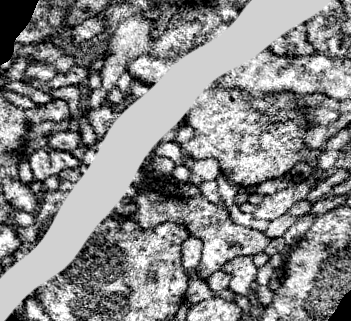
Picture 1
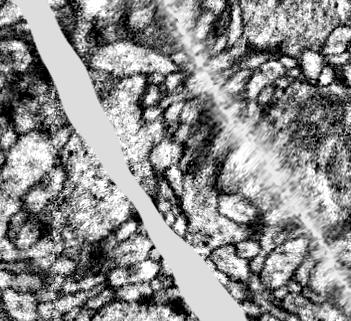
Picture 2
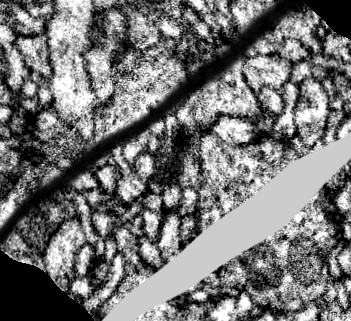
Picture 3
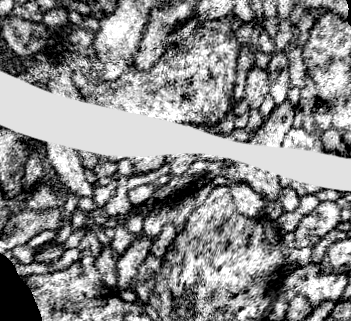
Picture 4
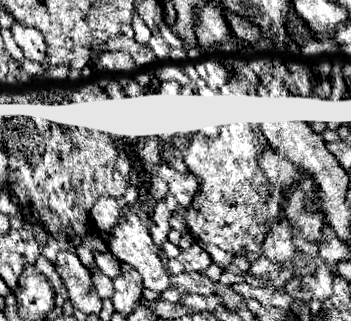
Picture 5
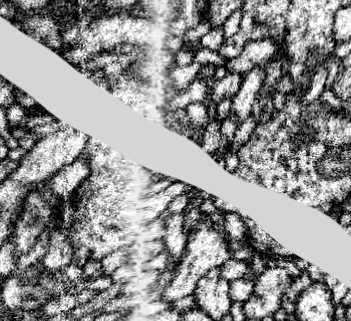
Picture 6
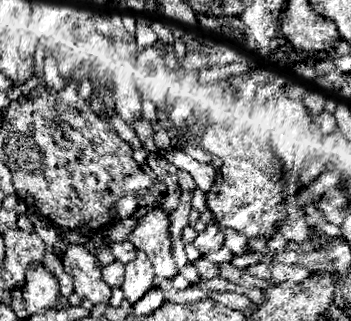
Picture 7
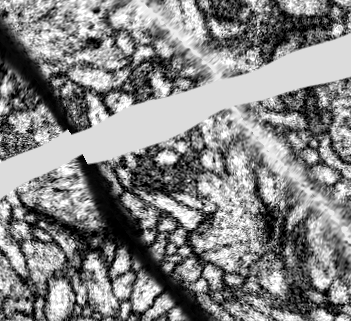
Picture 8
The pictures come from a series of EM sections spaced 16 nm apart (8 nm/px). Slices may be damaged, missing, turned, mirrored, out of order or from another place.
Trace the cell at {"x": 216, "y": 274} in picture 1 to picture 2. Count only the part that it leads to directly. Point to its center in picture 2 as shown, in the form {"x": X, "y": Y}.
{"x": 247, "y": 249}

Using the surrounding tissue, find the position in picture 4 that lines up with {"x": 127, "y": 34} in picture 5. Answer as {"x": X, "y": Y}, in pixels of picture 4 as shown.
{"x": 78, "y": 268}

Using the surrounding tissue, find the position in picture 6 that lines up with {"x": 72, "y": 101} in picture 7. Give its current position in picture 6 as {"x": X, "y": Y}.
{"x": 290, "y": 115}

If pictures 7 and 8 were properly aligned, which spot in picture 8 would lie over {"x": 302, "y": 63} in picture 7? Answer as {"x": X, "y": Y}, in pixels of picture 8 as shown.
{"x": 292, "y": 29}

